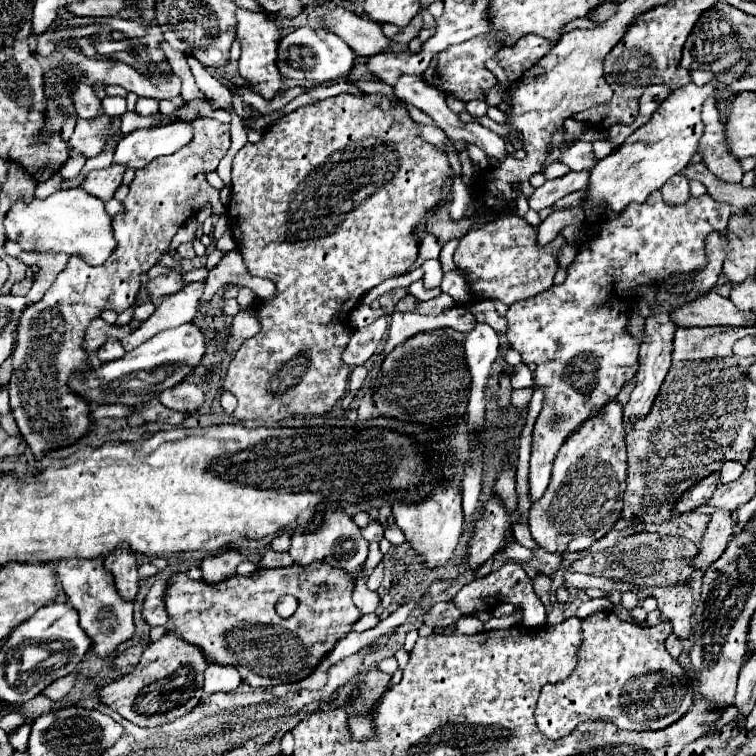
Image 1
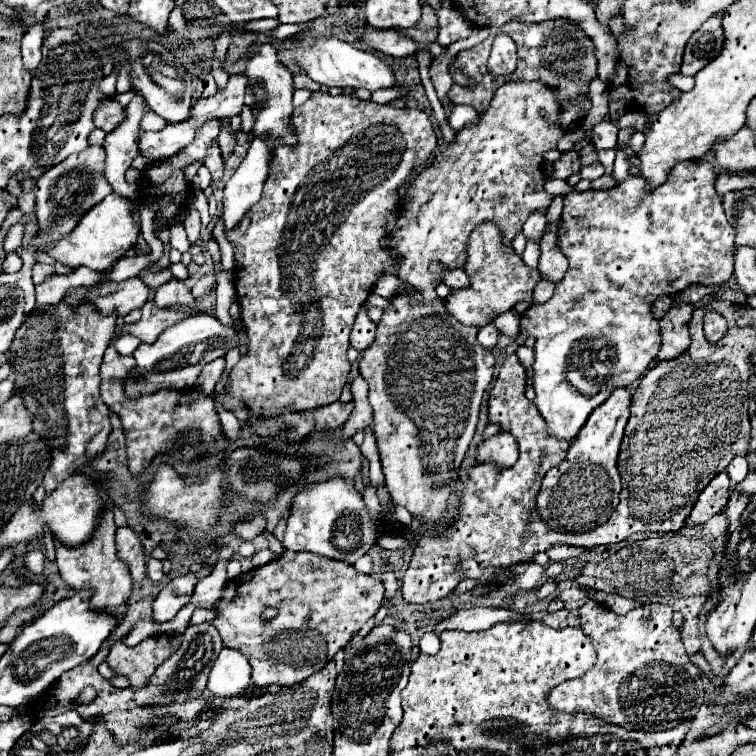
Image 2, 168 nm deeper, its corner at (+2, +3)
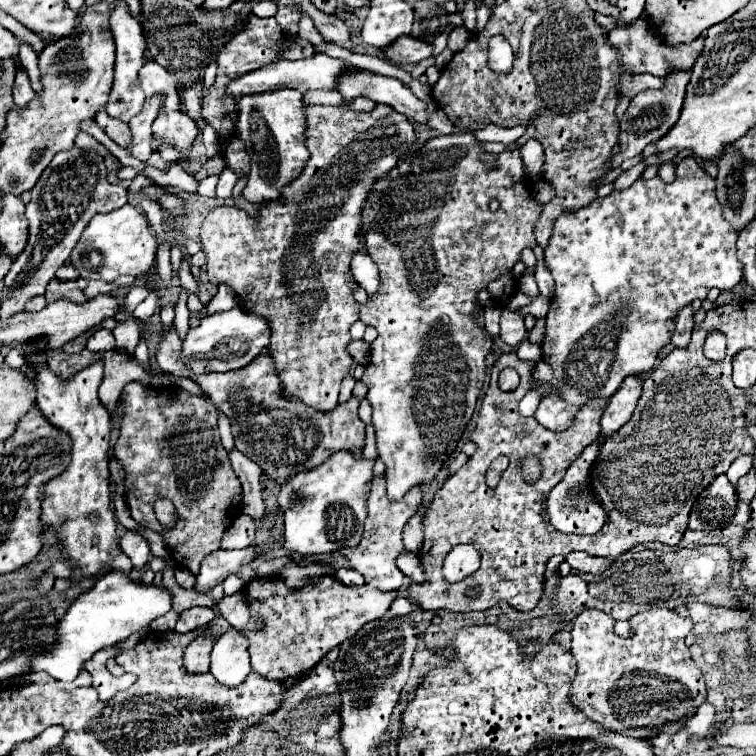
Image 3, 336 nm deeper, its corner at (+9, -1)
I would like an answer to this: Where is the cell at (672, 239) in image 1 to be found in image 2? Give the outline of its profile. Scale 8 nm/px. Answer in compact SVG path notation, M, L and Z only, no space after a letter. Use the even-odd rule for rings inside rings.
M692 160L692 162L676 164L670 170L666 182L660 184L660 186L656 186L648 194L644 192L644 180L638 178L638 176L630 176L628 180L620 182L616 188L612 188L608 192L600 192L600 190L578 192L578 190L572 190L572 192L568 192L564 196L562 228L558 232L558 246L566 254L566 258L570 260L570 268L568 268L566 276L558 282L558 286L556 286L556 290L554 290L554 294L552 294L552 298L548 302L532 304L520 316L520 334L536 338L536 344L534 344L534 364L532 364L532 368L534 368L532 386L536 390L534 404L536 404L540 416L544 418L550 436L554 436L558 440L570 440L572 436L576 436L578 430L584 426L586 418L590 416L590 412L596 406L600 406L602 402L606 402L608 396L612 394L612 390L630 386L650 366L656 364L656 352L660 348L660 326L658 326L658 320L654 320L654 316L652 316L652 302L658 296L662 296L662 294L674 296L674 294L682 292L690 284L720 286L720 284L728 282L728 278L732 276L732 272L734 272L734 228L726 220L726 214L724 214L724 208L722 208L722 198L714 190L714 178L716 178L716 172L714 172L714 166L710 162Z

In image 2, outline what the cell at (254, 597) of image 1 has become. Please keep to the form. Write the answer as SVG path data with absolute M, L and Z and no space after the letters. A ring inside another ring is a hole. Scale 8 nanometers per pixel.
M286 550L278 560L272 560L260 568L252 568L252 572L230 580L222 592L220 602L214 608L216 618L212 620L212 624L220 632L224 646L248 656L248 662L252 666L252 682L258 688L270 684L292 686L322 670L326 662L346 646L352 634L358 632L362 624L378 612L382 598L384 584L368 574L356 572L354 566L316 556L312 552ZM270 606L280 610L278 616L274 616L272 620L262 620L262 612Z

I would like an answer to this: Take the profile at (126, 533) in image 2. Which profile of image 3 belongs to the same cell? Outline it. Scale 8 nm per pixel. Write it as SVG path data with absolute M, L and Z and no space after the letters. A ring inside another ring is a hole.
M127 530L125 536L119 540L119 544L121 544L121 550L131 558L135 570L141 570L141 568L147 564L151 552L149 552L149 544L147 544L147 540L141 536L141 532L137 532L137 530Z

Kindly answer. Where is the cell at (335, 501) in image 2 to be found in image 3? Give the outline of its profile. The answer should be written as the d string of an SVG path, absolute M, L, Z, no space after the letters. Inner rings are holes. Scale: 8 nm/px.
M349 450L331 454L313 470L295 474L279 492L279 506L285 510L285 550L303 556L317 556L353 548L361 540L367 518L367 496L373 480L373 464Z

